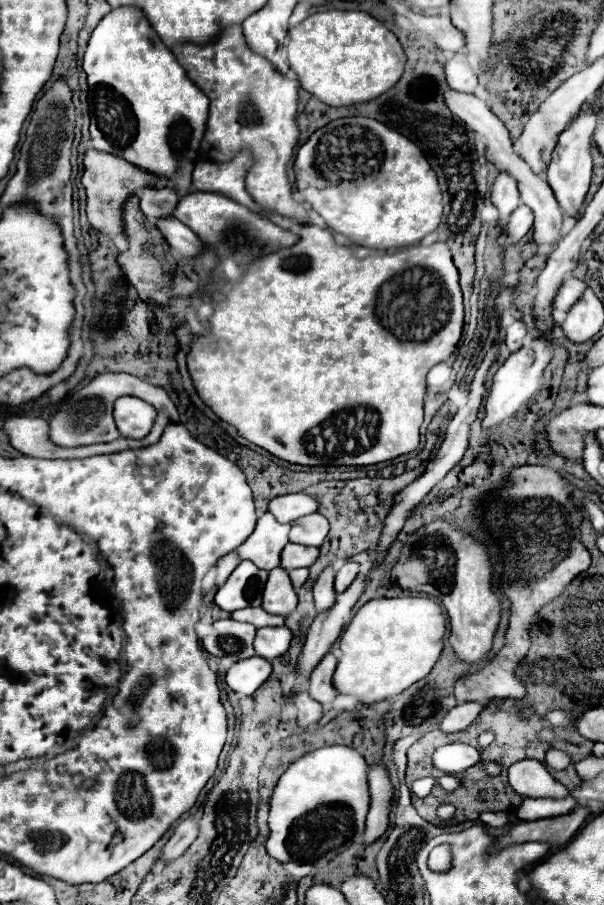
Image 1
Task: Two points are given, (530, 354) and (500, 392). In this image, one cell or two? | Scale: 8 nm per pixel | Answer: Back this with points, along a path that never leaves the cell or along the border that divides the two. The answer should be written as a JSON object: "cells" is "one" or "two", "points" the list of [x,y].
{"cells":"one","points":[[517,373]]}

